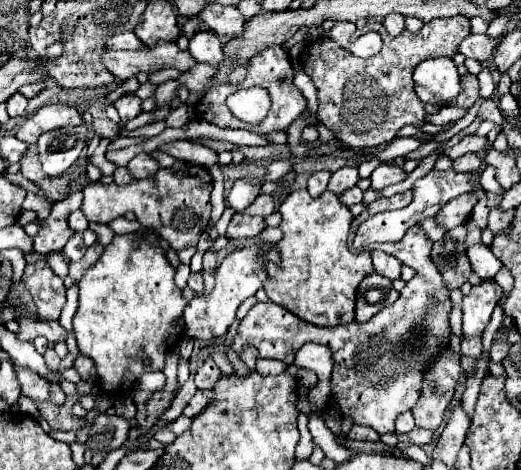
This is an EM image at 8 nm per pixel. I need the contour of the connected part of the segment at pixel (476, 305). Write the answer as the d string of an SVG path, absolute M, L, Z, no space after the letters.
M484 279L480 285L474 285L470 295L462 301L462 337L482 337L486 325L490 323L490 315L502 295L500 285L494 279Z

